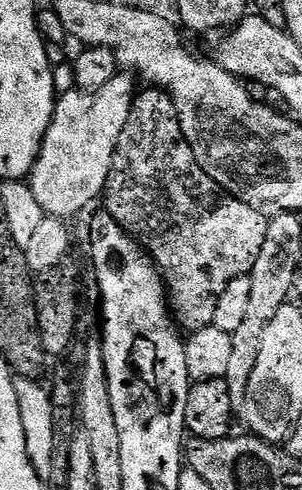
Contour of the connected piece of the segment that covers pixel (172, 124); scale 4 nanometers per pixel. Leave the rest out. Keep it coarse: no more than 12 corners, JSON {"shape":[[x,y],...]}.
{"shape":[[168,92],[133,98],[102,203],[185,332],[269,216],[200,168]]}

